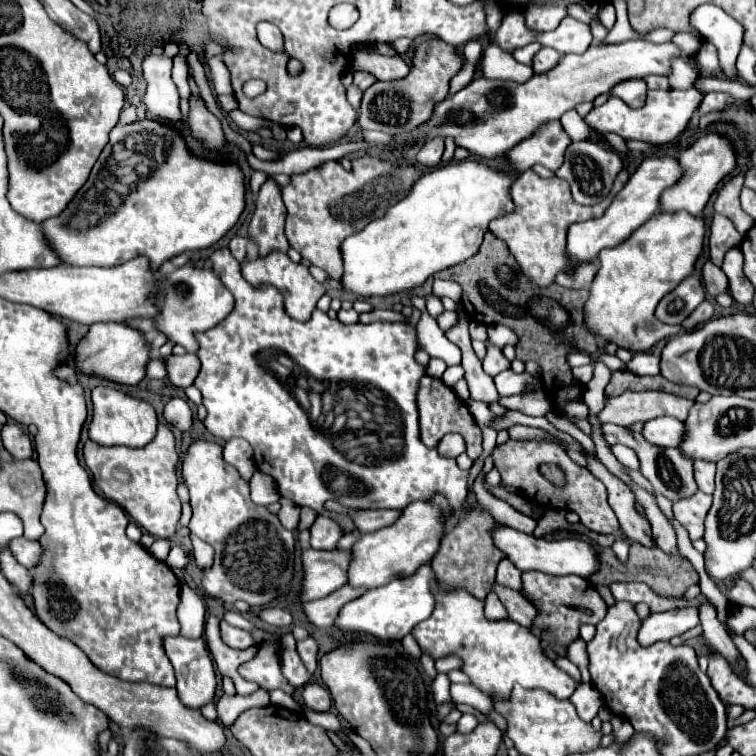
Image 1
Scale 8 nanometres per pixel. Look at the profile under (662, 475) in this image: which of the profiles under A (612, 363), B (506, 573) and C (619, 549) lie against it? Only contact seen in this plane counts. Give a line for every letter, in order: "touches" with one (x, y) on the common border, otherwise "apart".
A: apart
B: apart
C: apart

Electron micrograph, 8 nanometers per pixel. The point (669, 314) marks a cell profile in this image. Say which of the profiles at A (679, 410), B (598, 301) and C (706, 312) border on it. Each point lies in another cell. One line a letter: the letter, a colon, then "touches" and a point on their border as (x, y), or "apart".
A: apart
B: touches (662, 298)
C: touches (692, 311)

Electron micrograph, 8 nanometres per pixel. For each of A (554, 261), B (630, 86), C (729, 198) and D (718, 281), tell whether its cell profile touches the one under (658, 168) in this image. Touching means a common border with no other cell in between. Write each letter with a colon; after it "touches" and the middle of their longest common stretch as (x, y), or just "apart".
A: touches (587, 220)
B: apart
C: apart
D: apart

